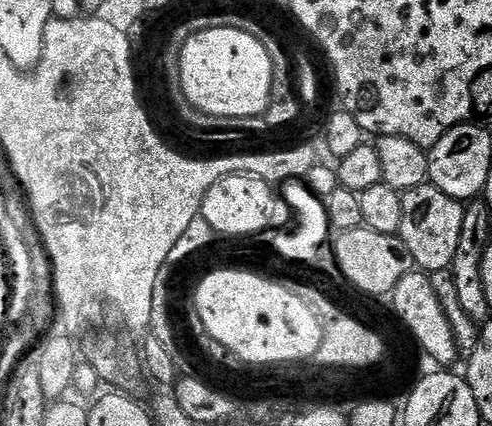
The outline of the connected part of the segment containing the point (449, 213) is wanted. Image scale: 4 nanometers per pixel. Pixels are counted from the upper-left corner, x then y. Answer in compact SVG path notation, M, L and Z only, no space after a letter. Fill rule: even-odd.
M430 183L421 187L413 187L403 194L401 203L401 227L397 236L409 247L409 255L413 255L416 266L430 275L450 269L453 255L457 255L457 242L461 240L461 219L464 202L445 195L436 185Z

